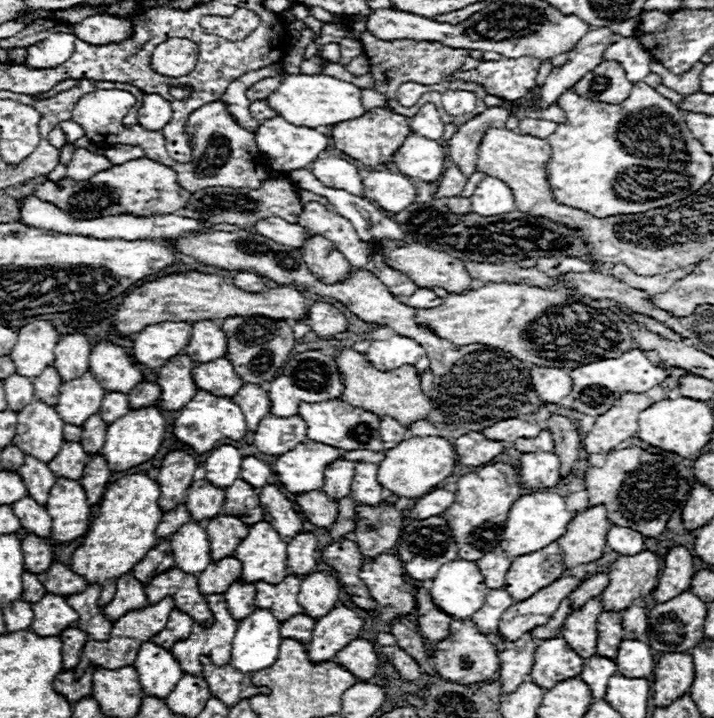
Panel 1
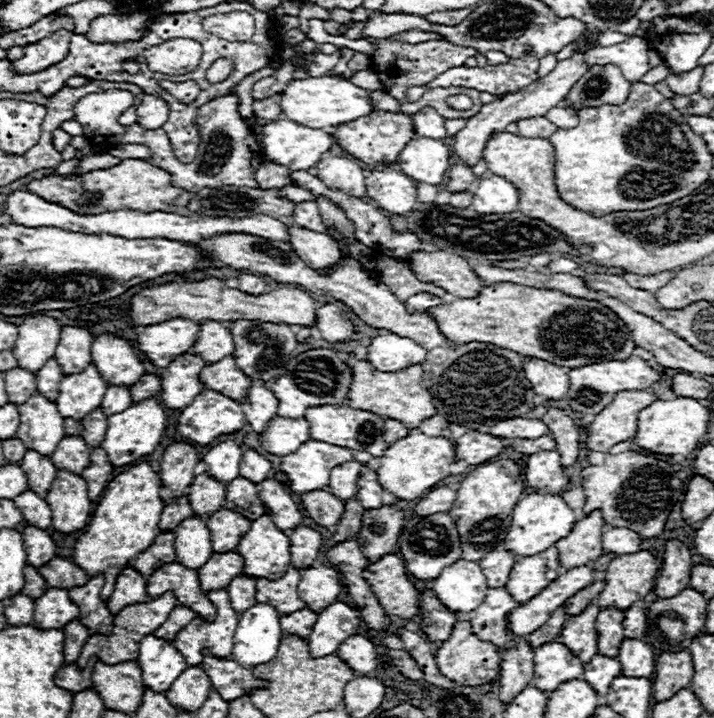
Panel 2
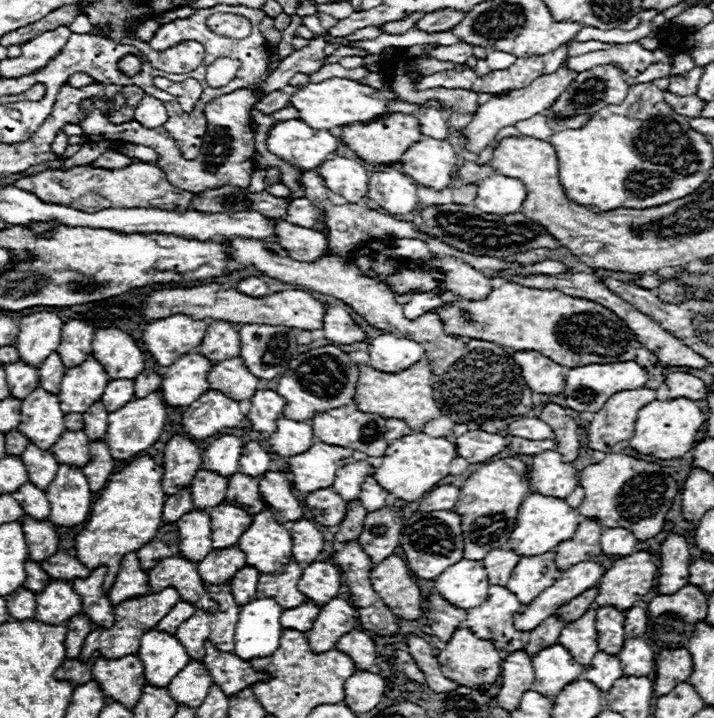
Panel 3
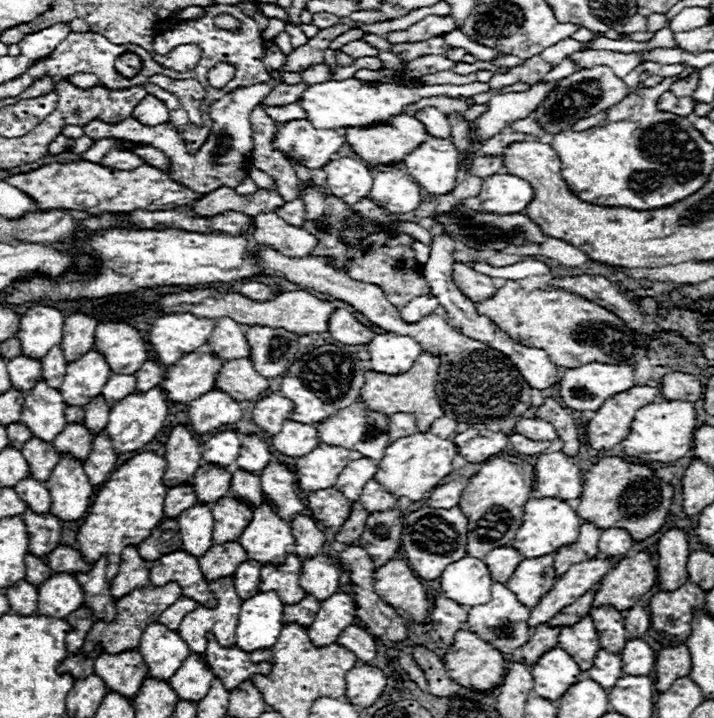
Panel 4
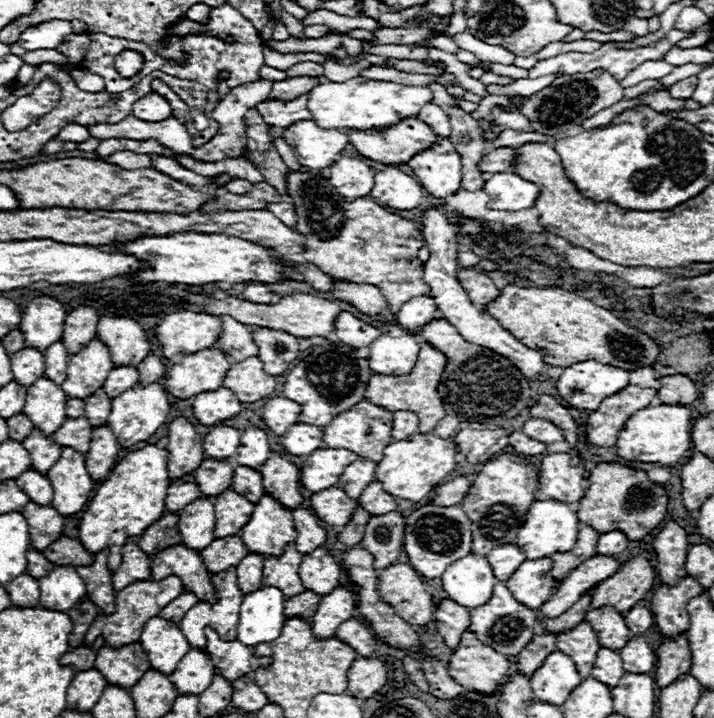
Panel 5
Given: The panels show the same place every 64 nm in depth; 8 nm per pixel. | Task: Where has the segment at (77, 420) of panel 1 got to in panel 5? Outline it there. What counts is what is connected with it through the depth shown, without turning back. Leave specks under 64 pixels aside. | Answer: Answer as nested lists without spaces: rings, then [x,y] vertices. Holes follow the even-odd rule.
[[[94,336],[86,348],[70,356],[68,376],[62,382],[62,390],[68,396],[78,396],[84,400],[104,384],[110,368],[114,368],[110,350],[98,336]]]

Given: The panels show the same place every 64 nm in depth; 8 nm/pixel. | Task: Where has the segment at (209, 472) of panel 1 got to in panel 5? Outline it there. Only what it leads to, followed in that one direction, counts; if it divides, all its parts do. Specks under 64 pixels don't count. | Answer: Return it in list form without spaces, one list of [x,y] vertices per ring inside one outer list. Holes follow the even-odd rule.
[[[214,426],[204,436],[204,452],[208,458],[230,458],[240,444],[240,430],[232,426]]]

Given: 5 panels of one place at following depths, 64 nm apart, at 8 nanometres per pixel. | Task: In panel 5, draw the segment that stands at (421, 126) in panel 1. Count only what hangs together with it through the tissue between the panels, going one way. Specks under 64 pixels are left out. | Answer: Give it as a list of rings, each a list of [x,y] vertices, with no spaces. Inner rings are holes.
[[[426,104],[422,108],[422,112],[418,112],[418,120],[426,122],[438,136],[442,138],[448,138],[452,134],[452,128],[450,128],[450,120],[448,116],[442,112],[440,106],[436,104]]]

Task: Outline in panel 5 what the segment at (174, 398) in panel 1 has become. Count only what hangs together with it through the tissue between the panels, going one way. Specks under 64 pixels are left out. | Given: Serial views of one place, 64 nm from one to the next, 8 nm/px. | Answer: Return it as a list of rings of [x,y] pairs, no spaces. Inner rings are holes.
[[[208,348],[182,356],[178,364],[174,364],[168,372],[166,388],[176,398],[190,398],[200,392],[216,390],[222,386],[230,366],[232,362],[228,354],[218,348]]]

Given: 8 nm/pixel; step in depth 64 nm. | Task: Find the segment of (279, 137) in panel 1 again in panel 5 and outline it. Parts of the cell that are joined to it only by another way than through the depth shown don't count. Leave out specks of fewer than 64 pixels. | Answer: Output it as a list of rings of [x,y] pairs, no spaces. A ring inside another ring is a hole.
[[[300,120],[282,132],[284,140],[294,146],[302,166],[322,170],[334,164],[348,146],[348,136],[336,128],[320,128],[314,120]]]

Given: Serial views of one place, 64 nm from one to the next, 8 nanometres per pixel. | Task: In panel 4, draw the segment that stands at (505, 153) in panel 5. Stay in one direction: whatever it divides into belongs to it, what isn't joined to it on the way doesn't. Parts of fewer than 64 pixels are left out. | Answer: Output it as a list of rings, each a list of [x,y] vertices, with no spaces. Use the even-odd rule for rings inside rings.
[[[480,156],[480,158],[474,158],[470,172],[480,176],[480,178],[486,178],[486,176],[490,176],[494,172],[504,172],[504,156]]]

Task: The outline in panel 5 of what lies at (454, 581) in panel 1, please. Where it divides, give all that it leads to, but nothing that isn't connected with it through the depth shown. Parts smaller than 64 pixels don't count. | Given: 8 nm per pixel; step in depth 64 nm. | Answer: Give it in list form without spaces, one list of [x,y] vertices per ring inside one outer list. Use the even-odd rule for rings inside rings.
[[[468,554],[442,574],[442,586],[448,592],[448,598],[466,608],[476,608],[486,604],[492,598],[492,588],[496,576],[486,560],[486,556]]]

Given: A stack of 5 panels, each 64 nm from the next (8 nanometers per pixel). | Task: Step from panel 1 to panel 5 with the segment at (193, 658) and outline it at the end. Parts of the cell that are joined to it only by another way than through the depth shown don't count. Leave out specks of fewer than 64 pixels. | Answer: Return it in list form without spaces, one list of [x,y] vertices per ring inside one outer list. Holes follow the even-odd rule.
[[[228,568],[226,572],[220,572],[220,574],[214,574],[212,576],[212,584],[214,584],[214,590],[218,601],[216,604],[210,604],[210,602],[198,602],[194,604],[186,614],[184,618],[180,620],[180,628],[184,632],[184,636],[190,640],[190,646],[192,648],[204,648],[206,644],[206,636],[204,636],[204,626],[212,626],[220,636],[222,640],[234,640],[236,638],[236,628],[238,628],[238,610],[240,610],[240,604],[242,604],[242,590],[238,588],[238,578],[236,578],[236,568]]]

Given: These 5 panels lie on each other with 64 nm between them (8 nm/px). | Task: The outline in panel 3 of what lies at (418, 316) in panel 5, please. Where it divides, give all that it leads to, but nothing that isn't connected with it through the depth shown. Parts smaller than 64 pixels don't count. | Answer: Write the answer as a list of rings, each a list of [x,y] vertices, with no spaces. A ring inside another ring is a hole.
[[[434,292],[416,294],[408,304],[404,304],[404,316],[408,320],[416,320],[418,316],[422,316],[426,312],[434,312],[440,306],[442,306],[442,300]]]

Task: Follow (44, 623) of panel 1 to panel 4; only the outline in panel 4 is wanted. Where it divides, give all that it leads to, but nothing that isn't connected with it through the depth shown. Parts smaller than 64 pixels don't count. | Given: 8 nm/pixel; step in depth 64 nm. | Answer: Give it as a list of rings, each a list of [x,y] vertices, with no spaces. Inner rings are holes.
[[[58,572],[38,586],[38,612],[66,618],[84,602],[84,590],[74,574]]]

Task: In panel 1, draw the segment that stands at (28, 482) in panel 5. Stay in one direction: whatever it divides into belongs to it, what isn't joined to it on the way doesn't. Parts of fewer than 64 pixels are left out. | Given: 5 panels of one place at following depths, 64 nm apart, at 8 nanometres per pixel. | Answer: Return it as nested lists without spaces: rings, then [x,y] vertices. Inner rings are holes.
[[[24,496],[14,504],[16,516],[22,520],[22,528],[26,532],[34,532],[42,538],[50,538],[52,518],[42,504],[38,504],[32,496]]]

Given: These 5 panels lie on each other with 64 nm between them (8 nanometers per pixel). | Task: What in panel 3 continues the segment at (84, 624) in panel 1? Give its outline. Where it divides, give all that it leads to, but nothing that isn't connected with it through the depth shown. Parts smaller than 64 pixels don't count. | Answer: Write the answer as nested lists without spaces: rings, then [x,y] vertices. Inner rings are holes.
[[[100,566],[92,570],[88,578],[76,578],[72,584],[74,590],[82,596],[82,612],[90,616],[92,624],[110,628],[114,624],[114,606],[110,604],[110,598],[102,588],[104,576],[106,566]]]

